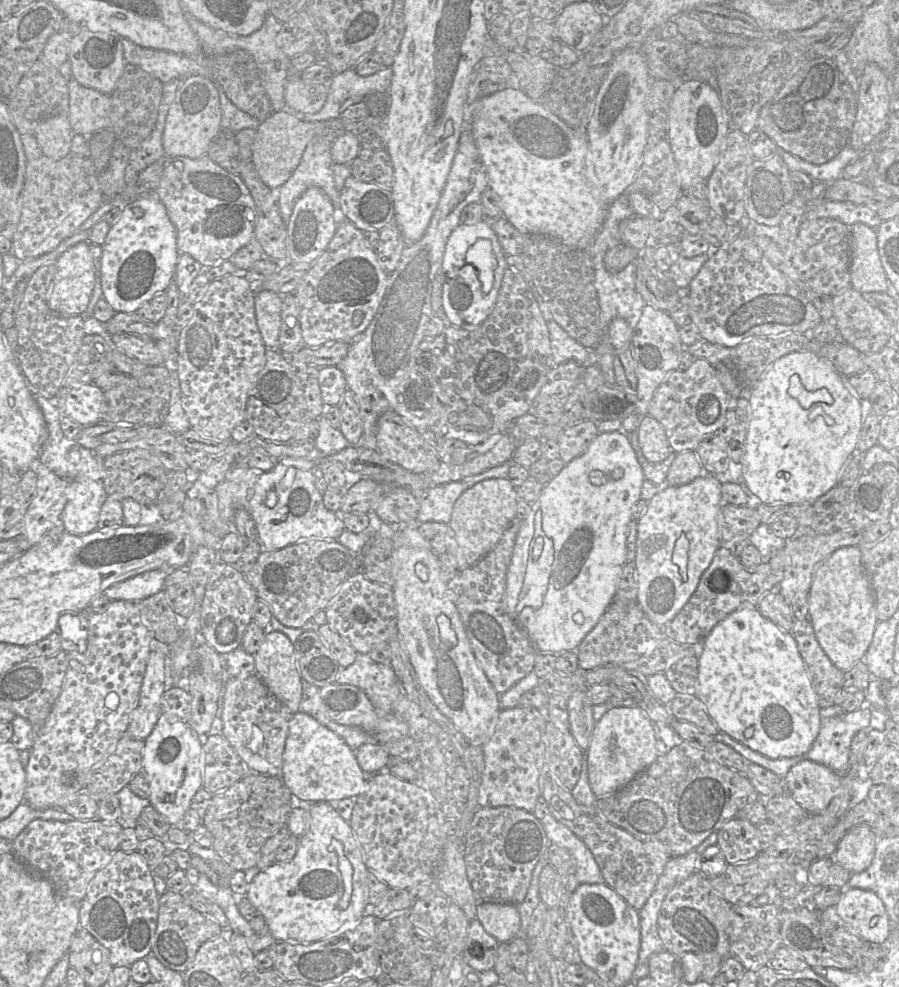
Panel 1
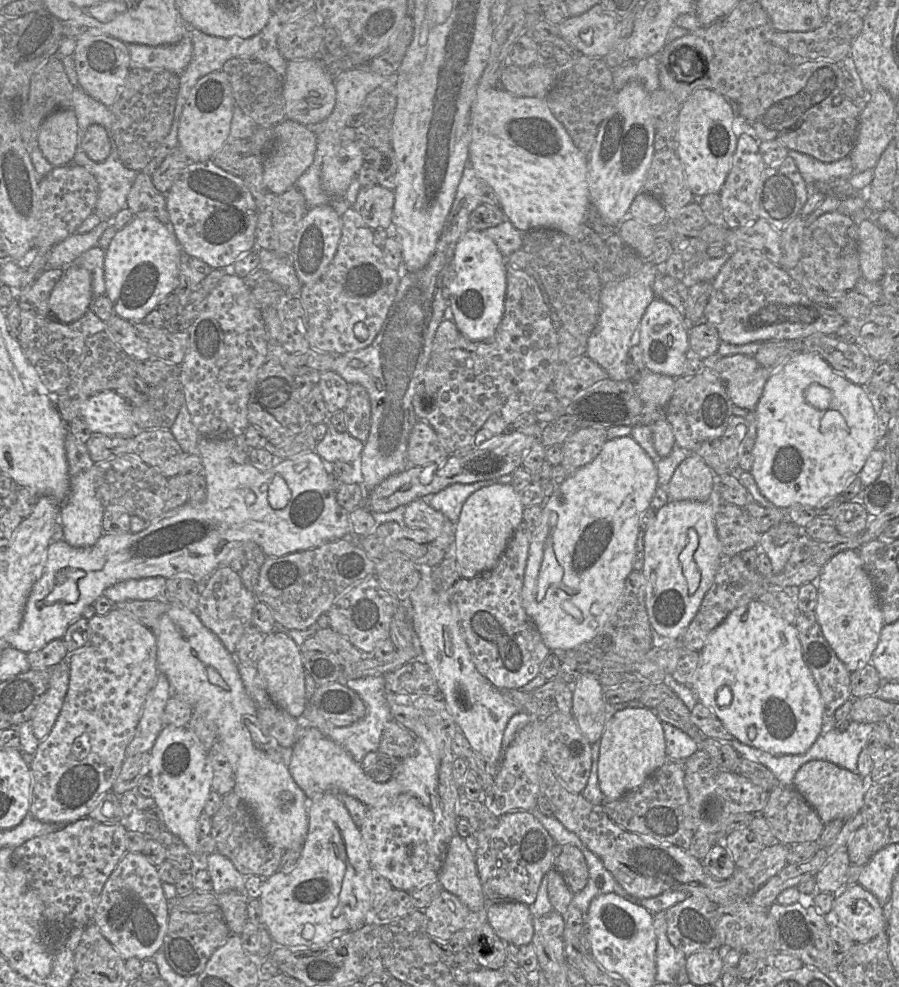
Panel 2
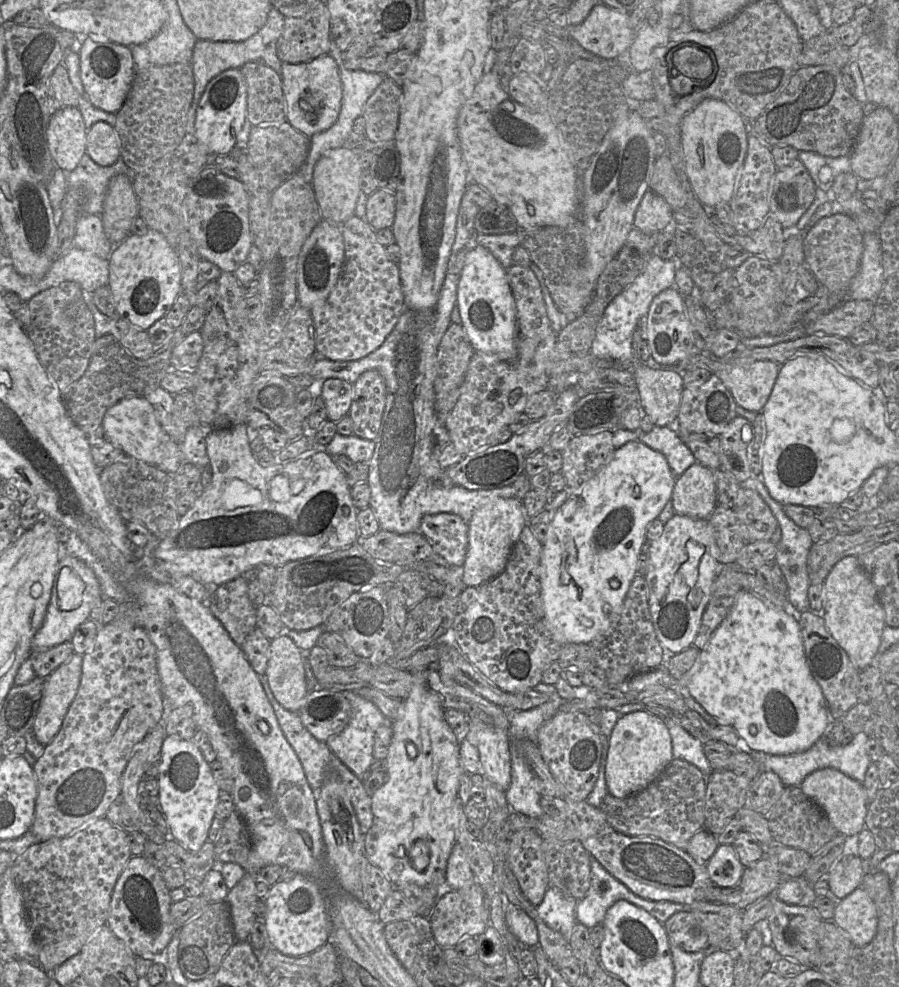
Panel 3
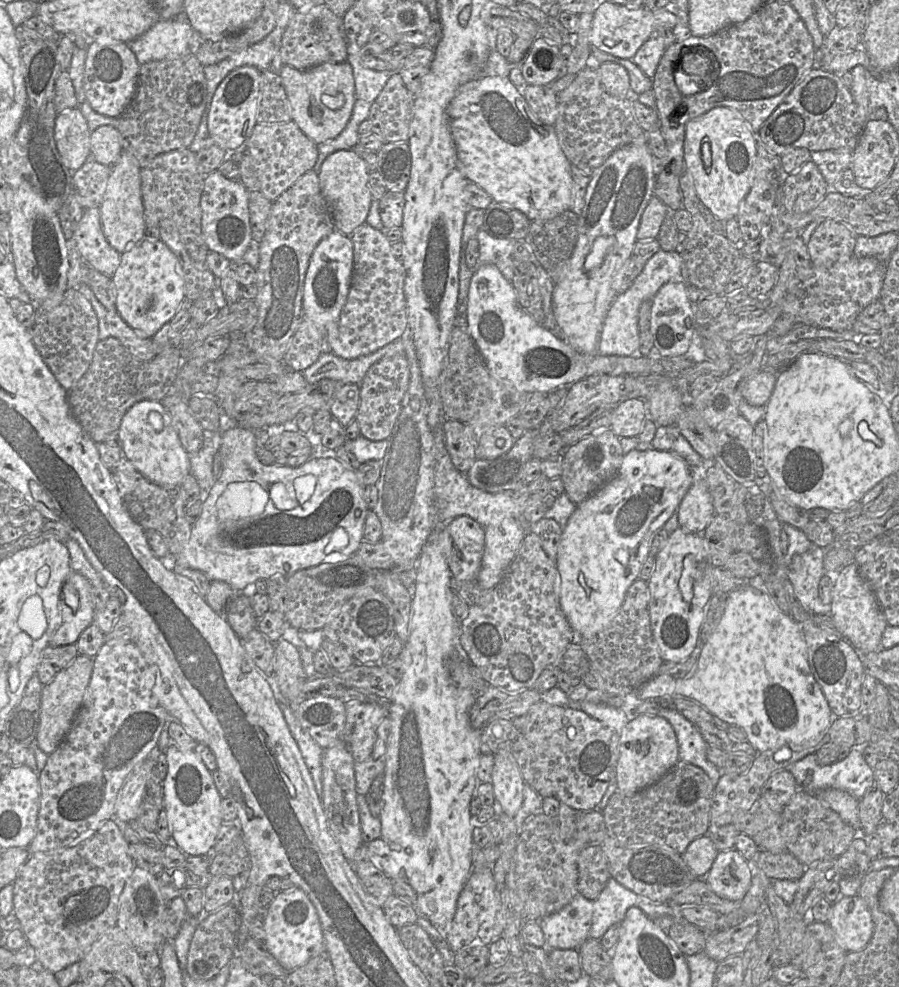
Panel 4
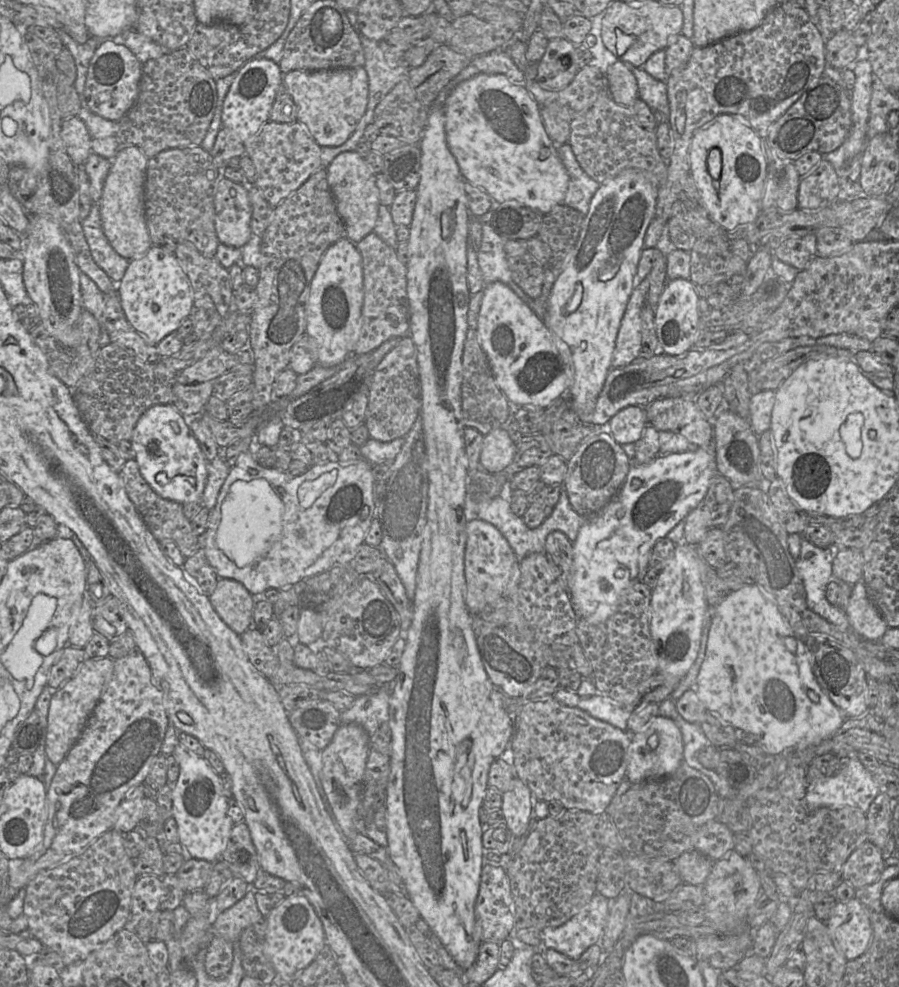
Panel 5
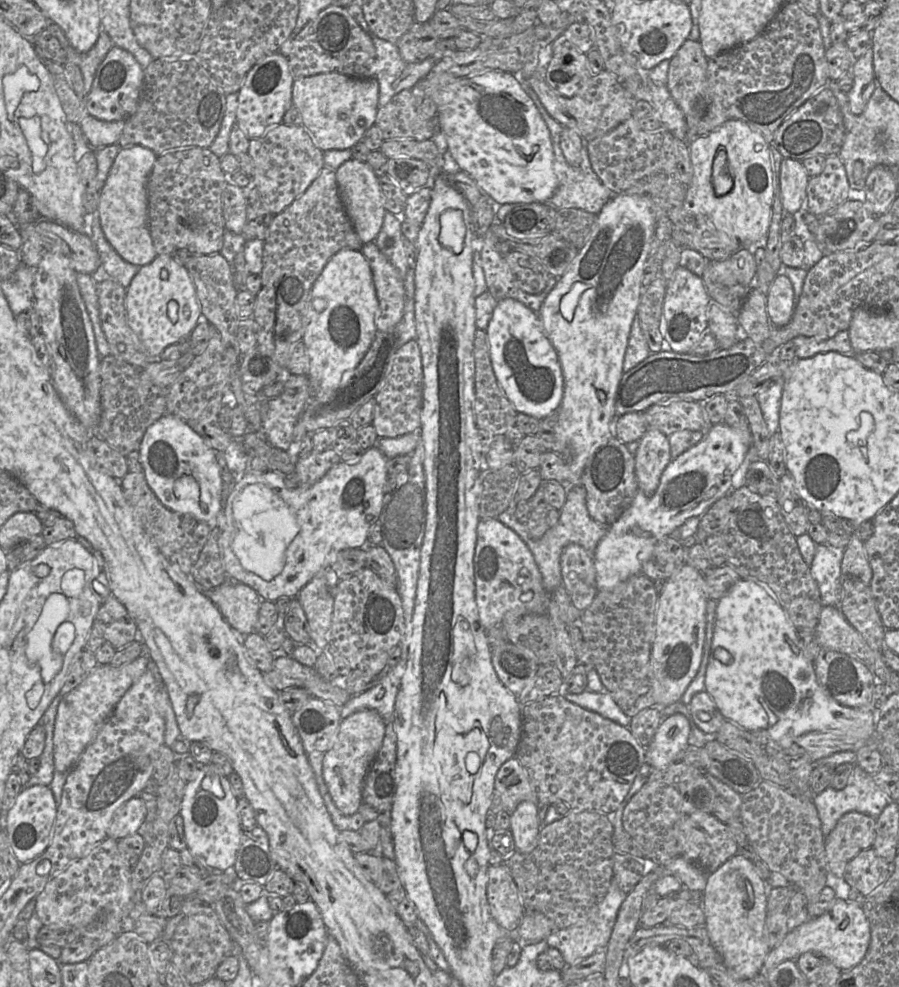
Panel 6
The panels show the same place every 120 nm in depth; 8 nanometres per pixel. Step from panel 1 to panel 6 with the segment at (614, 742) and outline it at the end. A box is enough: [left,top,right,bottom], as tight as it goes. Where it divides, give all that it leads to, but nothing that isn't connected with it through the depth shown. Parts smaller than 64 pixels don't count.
[646,713,690,770]

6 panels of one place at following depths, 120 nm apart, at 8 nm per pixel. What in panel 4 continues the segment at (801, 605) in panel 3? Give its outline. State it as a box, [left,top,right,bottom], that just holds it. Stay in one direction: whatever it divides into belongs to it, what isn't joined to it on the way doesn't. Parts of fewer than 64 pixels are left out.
[782,523,830,615]

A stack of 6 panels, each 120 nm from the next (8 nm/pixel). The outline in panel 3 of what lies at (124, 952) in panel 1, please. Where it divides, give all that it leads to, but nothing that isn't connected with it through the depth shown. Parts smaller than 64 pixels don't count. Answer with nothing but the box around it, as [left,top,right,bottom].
[106,855,176,960]

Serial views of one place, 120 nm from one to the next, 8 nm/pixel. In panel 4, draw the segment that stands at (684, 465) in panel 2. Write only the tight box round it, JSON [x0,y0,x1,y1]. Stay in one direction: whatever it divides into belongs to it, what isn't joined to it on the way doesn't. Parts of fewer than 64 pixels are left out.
[676,479,716,534]

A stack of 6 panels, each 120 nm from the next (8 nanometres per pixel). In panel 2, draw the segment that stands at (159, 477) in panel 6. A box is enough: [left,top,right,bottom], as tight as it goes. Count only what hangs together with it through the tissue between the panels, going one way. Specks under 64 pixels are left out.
[80,391,142,438]

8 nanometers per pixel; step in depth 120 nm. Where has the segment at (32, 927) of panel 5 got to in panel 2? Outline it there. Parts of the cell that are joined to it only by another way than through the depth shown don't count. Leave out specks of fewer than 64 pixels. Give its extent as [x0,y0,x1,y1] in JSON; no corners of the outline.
[13,817,127,946]

